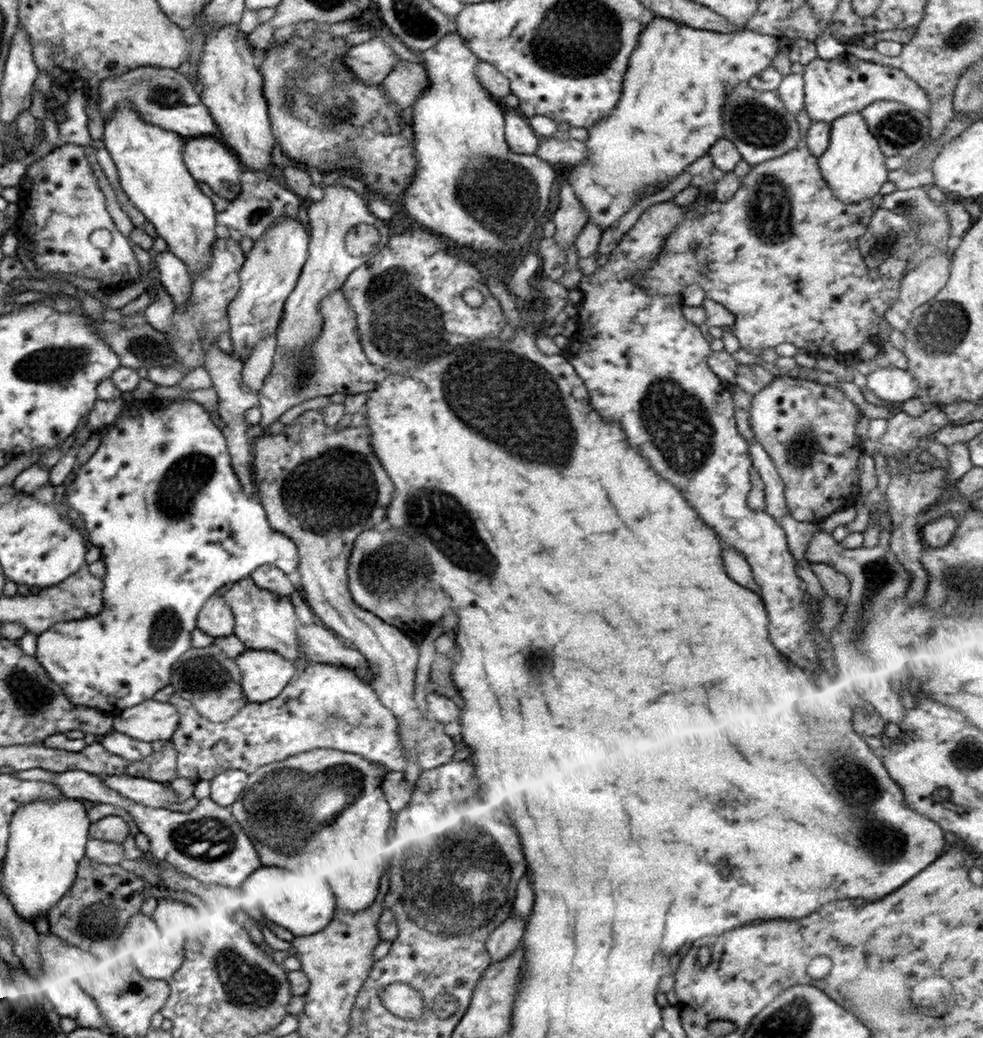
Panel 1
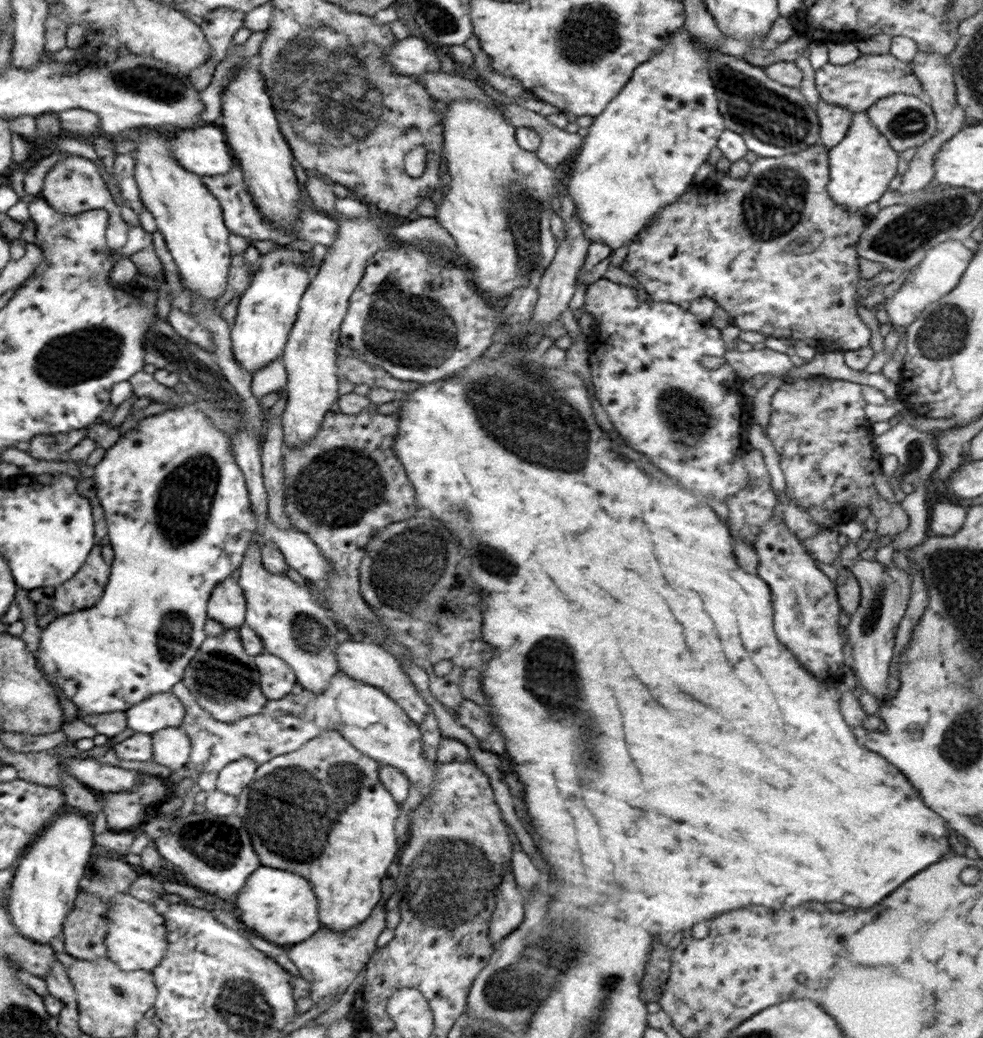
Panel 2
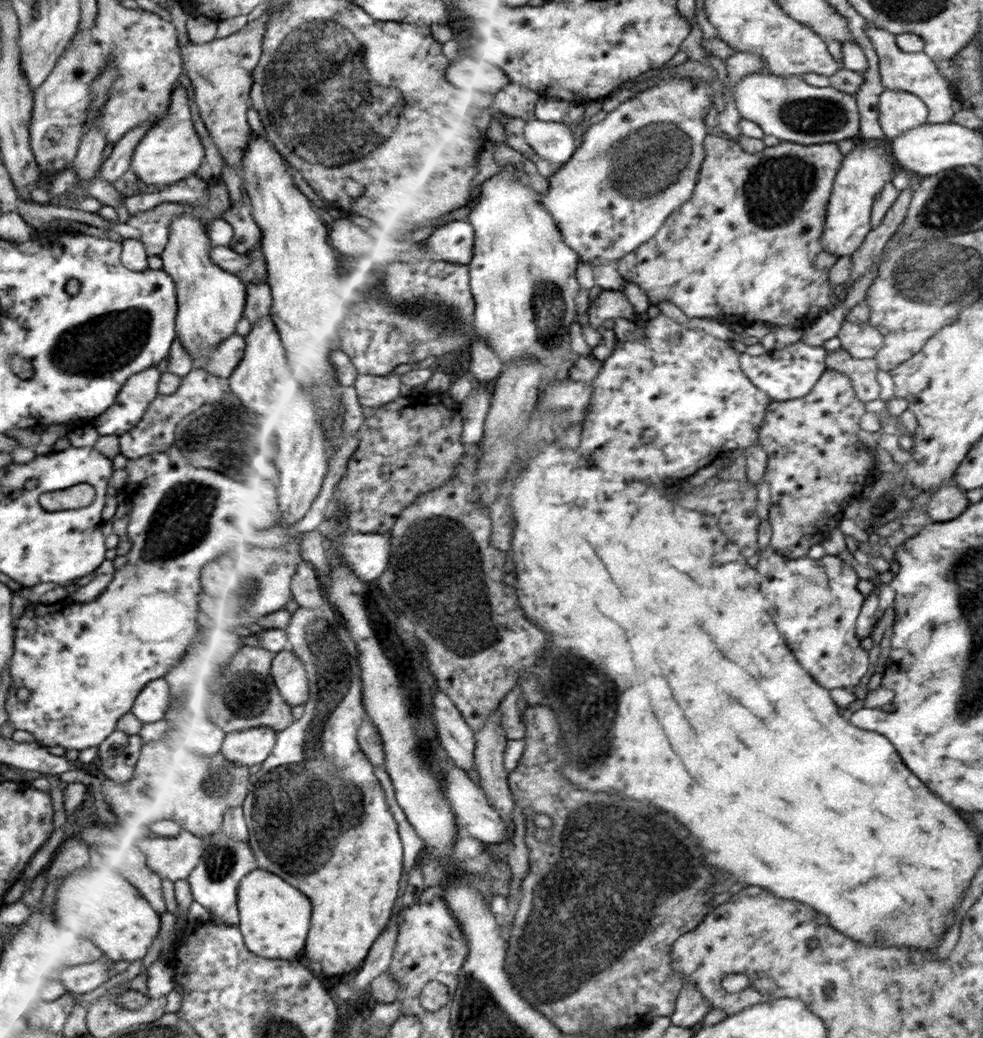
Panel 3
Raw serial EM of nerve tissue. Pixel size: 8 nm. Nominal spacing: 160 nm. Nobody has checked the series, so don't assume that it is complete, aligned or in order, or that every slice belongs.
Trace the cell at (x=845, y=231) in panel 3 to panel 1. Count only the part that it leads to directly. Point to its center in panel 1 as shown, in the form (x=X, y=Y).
(x=855, y=167)

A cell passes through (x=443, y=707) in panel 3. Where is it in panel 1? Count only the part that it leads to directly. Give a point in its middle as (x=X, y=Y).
(x=320, y=645)

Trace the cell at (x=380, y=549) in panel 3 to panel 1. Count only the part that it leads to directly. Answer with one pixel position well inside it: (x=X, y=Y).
(x=164, y=561)

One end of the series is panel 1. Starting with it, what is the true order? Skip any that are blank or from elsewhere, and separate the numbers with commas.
1, 2, 3

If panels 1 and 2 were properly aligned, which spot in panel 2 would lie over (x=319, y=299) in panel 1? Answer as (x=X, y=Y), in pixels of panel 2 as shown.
(x=326, y=296)

